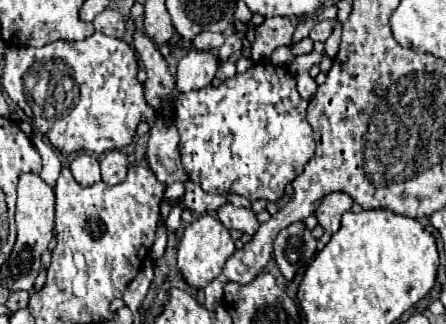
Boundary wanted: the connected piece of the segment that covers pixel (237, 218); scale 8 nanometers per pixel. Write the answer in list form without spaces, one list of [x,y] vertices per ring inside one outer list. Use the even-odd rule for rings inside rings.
[[[225,203],[223,207],[219,207],[217,217],[227,229],[237,229],[237,231],[249,233],[249,235],[253,235],[259,227],[259,223],[255,219],[255,213],[251,209],[235,207],[233,203]]]

